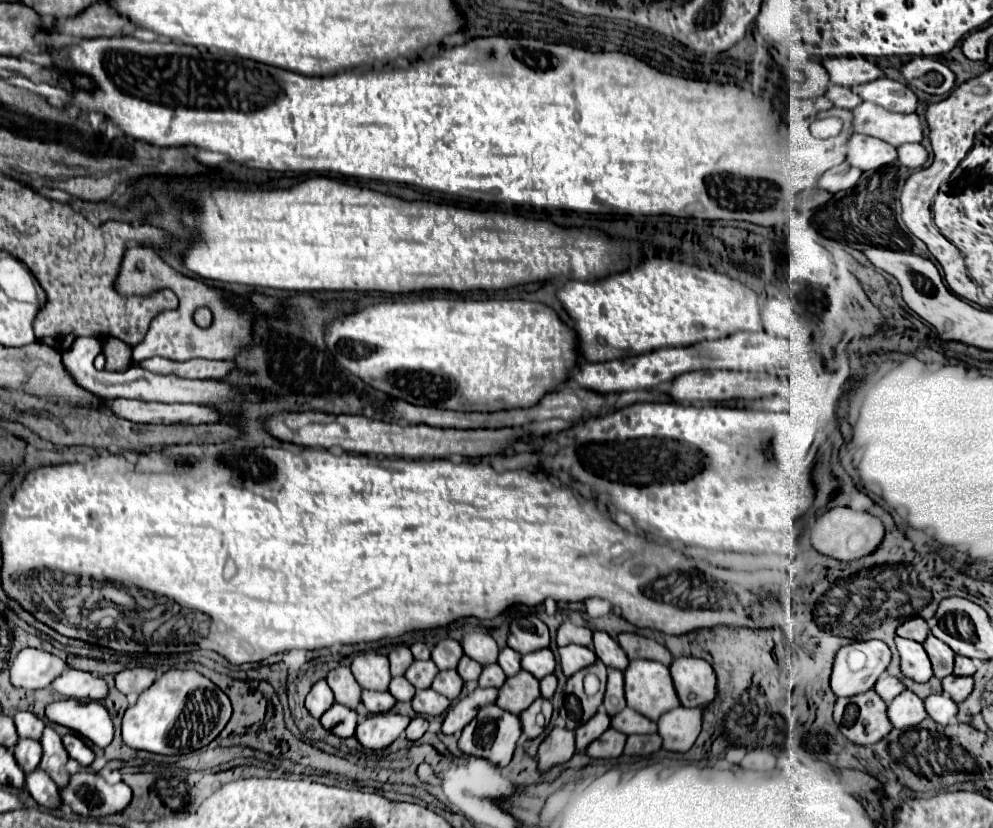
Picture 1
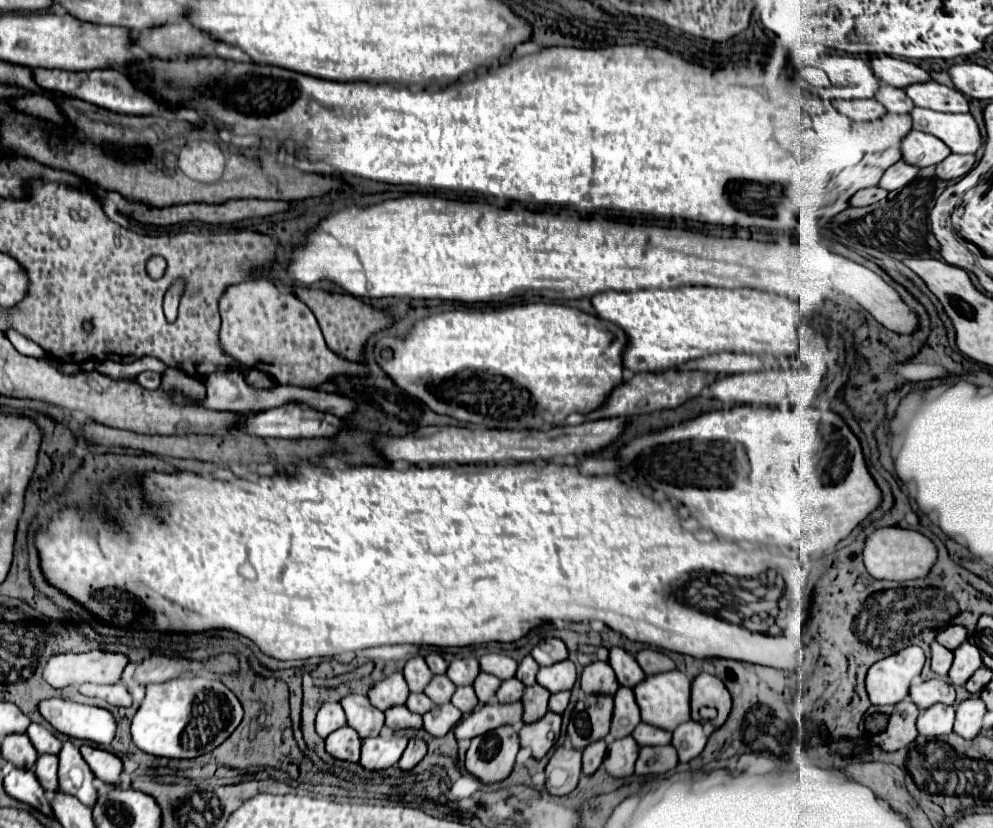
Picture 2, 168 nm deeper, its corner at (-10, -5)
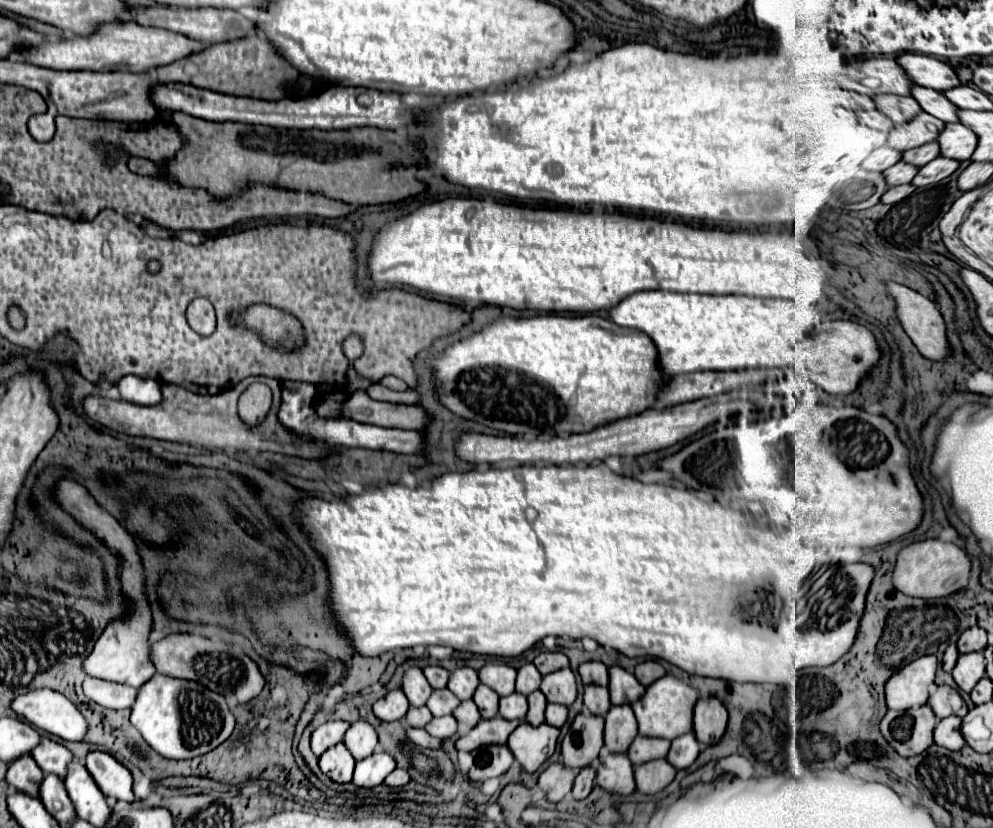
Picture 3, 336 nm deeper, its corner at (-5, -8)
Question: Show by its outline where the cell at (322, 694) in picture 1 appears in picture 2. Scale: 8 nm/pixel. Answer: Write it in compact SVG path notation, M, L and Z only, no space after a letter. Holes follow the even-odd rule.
M324 703L316 717L316 733L326 739L332 731L346 725L346 715L340 707L340 703Z

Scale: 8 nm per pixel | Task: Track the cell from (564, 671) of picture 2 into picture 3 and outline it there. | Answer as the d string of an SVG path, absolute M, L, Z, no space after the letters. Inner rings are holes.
M561 668L557 672L545 674L539 690L545 694L547 702L555 702L555 704L563 704L563 706L571 706L577 698L575 676L573 676L571 668Z

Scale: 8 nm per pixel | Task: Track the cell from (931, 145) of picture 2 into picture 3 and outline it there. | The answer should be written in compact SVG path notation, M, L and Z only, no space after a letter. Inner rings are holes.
M945 124L945 130L941 130L941 134L937 136L937 144L941 146L939 156L967 162L977 146L977 138L963 124Z

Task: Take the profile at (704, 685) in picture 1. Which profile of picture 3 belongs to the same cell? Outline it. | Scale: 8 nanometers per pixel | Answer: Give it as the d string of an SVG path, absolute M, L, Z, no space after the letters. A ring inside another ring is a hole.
M699 698L693 710L693 730L699 742L717 744L727 726L727 710L717 698Z

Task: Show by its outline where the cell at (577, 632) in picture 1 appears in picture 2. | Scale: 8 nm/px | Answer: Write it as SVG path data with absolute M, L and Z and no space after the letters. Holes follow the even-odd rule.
M580 645L578 661L580 661L580 665L588 665L594 661L608 661L608 649L594 647L594 645Z

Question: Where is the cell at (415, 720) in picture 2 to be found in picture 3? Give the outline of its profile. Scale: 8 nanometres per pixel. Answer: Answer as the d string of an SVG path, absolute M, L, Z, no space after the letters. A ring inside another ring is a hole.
M405 726L405 734L407 734L407 742L419 746L419 748L439 748L441 746L441 740L439 738L433 738L429 736L425 730L421 728L411 728L411 726Z

